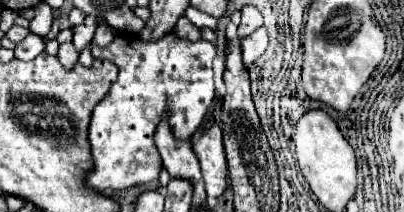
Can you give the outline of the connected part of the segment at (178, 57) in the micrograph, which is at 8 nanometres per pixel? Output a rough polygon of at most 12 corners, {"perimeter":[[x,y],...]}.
{"perimeter":[[114,38],[92,112],[96,192],[152,182],[160,116],[184,140],[214,100],[208,40]]}

